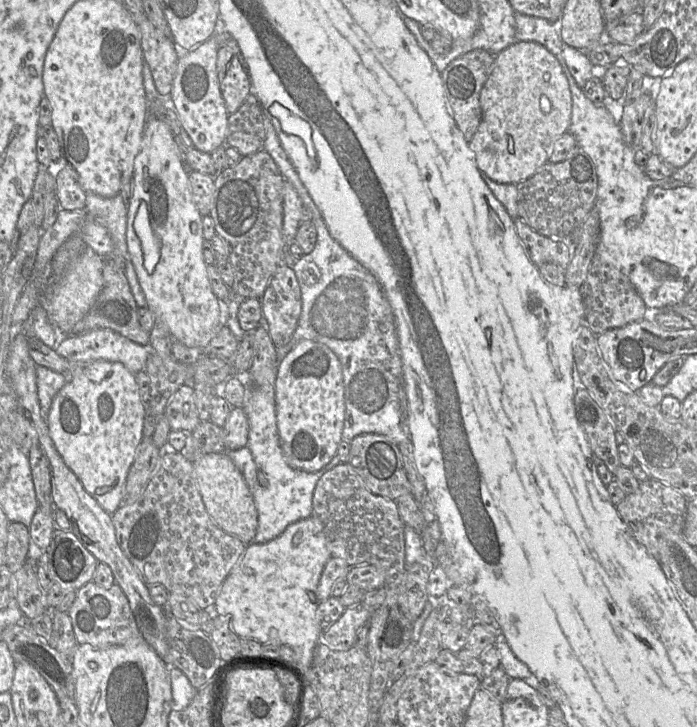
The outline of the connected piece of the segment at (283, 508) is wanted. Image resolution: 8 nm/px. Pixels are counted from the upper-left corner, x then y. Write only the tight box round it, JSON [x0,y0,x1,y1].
[225,407,342,543]

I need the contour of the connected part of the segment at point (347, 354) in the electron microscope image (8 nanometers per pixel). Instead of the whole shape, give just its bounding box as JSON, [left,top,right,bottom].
[279,183,409,443]

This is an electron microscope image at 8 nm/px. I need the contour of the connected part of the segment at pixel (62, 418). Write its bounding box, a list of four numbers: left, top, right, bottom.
[46,360,145,515]

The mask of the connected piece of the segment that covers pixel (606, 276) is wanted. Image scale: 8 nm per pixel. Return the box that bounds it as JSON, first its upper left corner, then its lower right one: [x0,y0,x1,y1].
[579,258,652,335]

